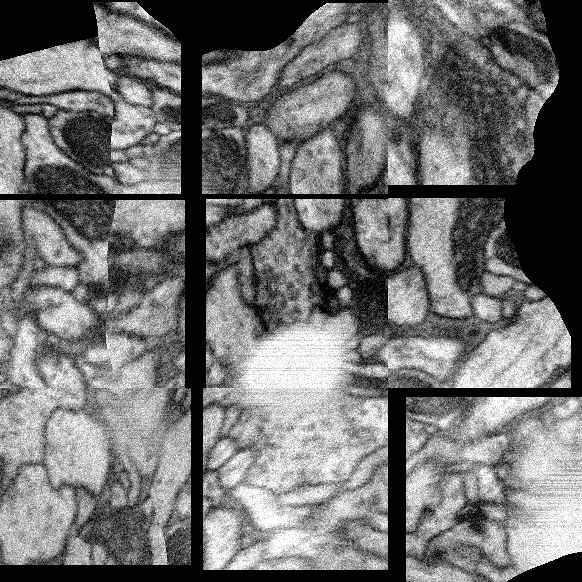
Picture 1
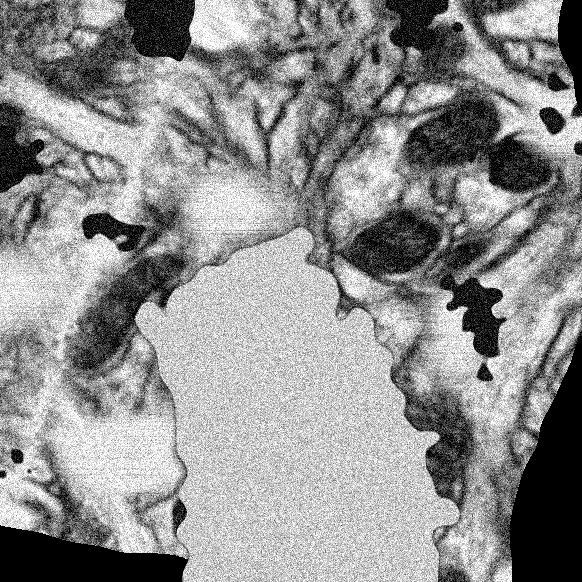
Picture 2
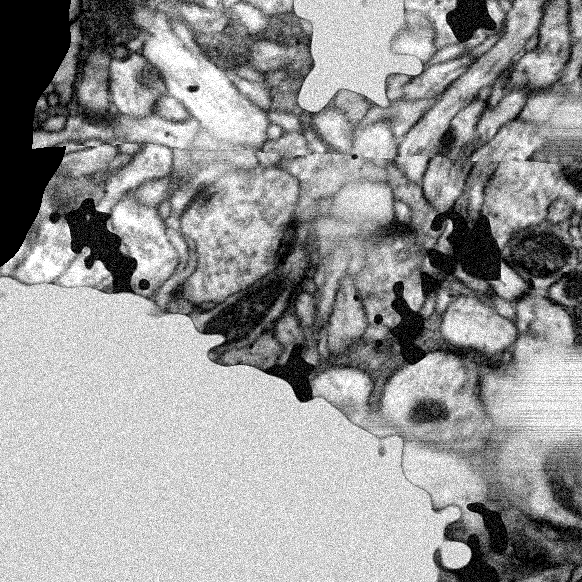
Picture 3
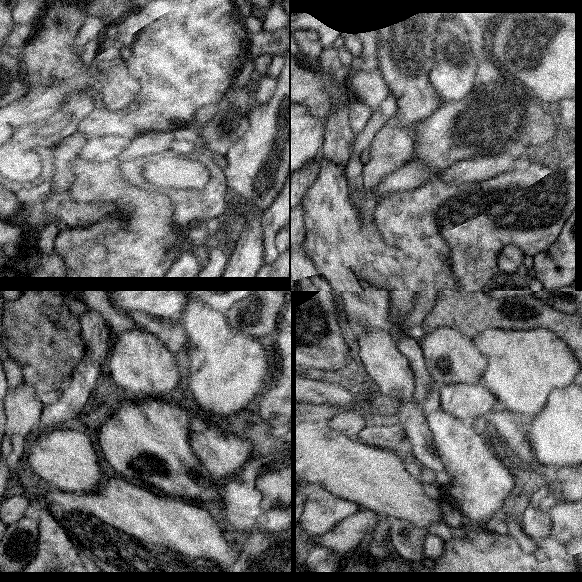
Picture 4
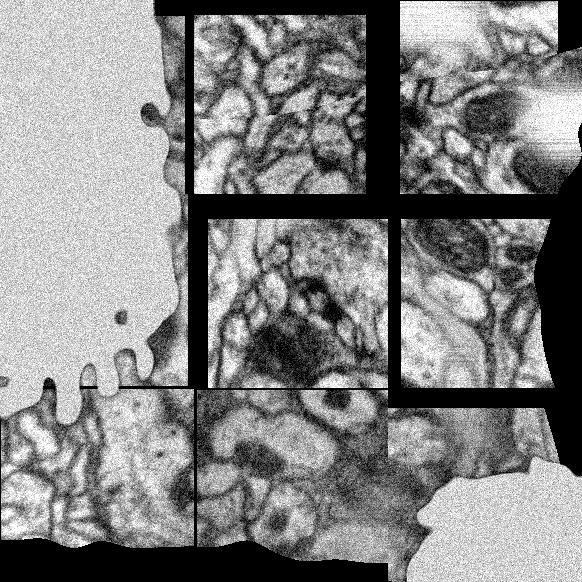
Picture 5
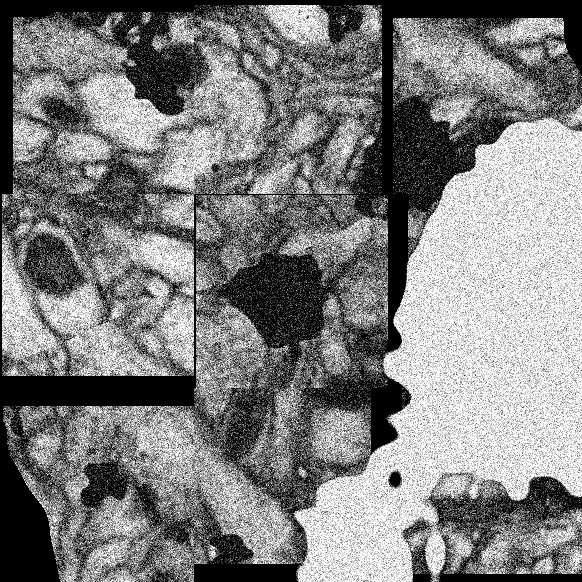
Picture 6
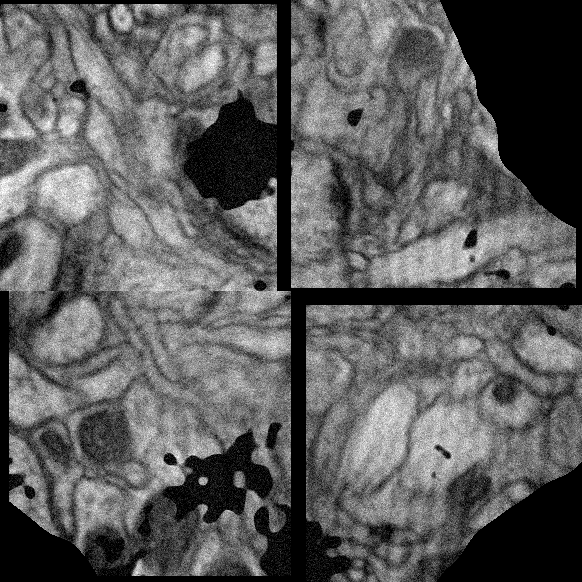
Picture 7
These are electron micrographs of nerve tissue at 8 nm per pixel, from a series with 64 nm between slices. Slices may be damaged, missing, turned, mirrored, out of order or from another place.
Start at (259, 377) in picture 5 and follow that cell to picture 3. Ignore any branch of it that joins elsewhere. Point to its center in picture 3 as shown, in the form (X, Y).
(339, 396)

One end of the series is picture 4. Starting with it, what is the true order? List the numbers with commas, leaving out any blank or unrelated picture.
4, 7, 3, 2, 1, 6, 5

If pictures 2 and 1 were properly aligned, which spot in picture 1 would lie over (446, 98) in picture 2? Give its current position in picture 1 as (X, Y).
(51, 221)

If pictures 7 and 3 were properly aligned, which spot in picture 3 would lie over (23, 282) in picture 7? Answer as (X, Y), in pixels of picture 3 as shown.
(447, 378)

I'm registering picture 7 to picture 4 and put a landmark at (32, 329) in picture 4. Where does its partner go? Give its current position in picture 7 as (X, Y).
(158, 284)

